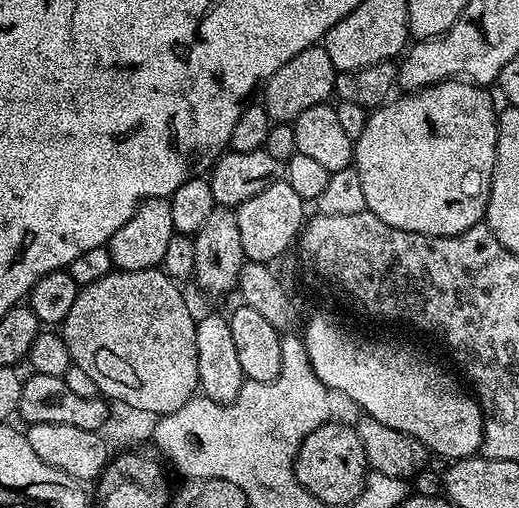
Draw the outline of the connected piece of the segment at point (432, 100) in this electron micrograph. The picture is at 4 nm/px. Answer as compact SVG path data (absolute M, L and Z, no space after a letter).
M469 80L437 82L434 86L423 86L421 90L403 93L401 95L403 98L395 97L393 100L387 101L367 117L364 132L360 132L360 136L354 139L352 165L354 169L360 172L366 209L370 213L380 220L384 220L384 224L388 224L391 228L400 228L401 230L427 234L428 236L456 236L468 228L479 225L485 219L486 205L490 199L490 185L494 175L494 161L498 151L498 110L486 90L489 89Z

